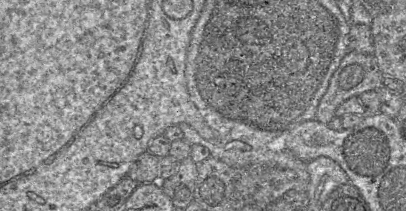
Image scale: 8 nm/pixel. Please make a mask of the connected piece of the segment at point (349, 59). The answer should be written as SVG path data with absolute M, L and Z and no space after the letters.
M349 50L333 73L327 91L320 100L316 120L328 125L336 109L352 96L383 86L383 75L373 54Z

